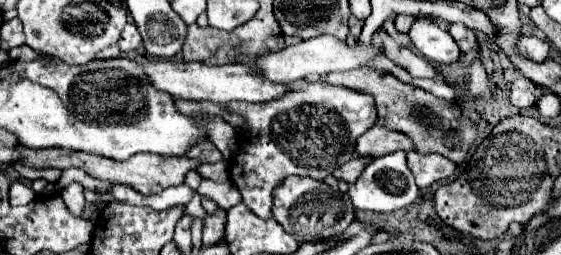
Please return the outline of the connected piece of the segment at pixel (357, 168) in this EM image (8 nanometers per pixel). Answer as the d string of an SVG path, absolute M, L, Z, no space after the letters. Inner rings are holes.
M353 158L347 164L343 164L341 168L337 168L337 172L333 172L333 176L337 180L345 180L347 184L353 184L359 178L359 174L363 172L367 162L369 162L369 158Z

